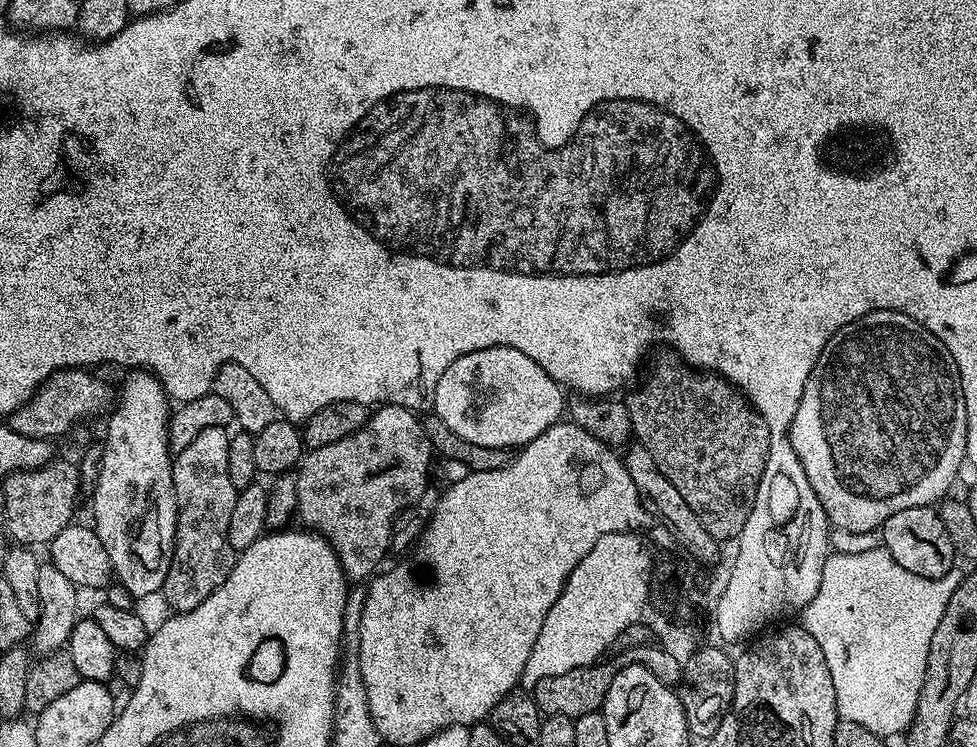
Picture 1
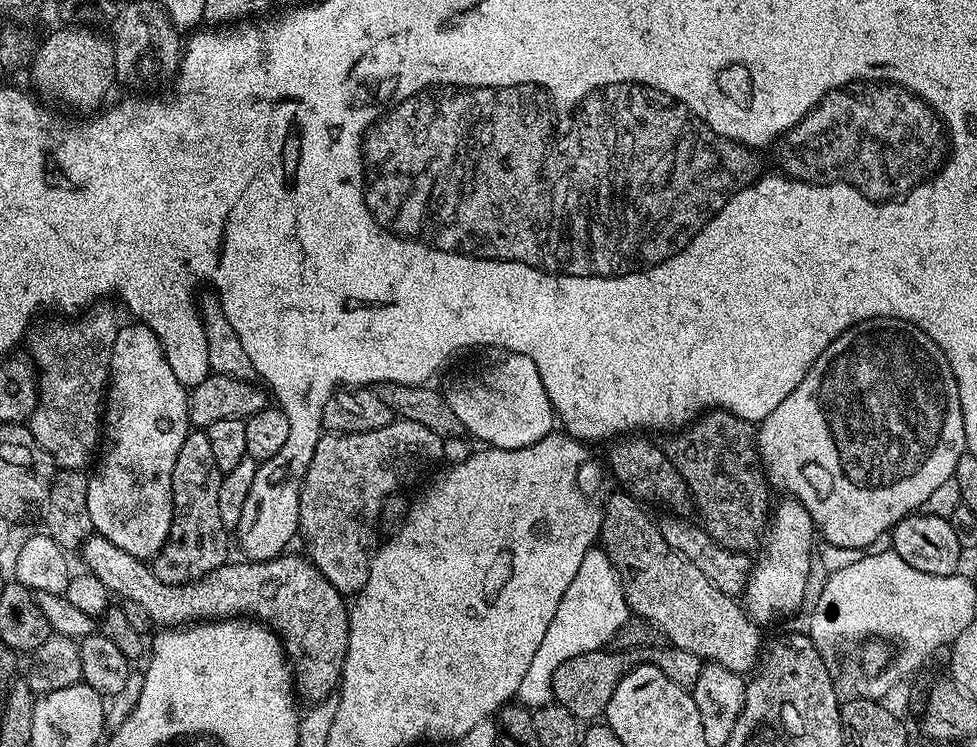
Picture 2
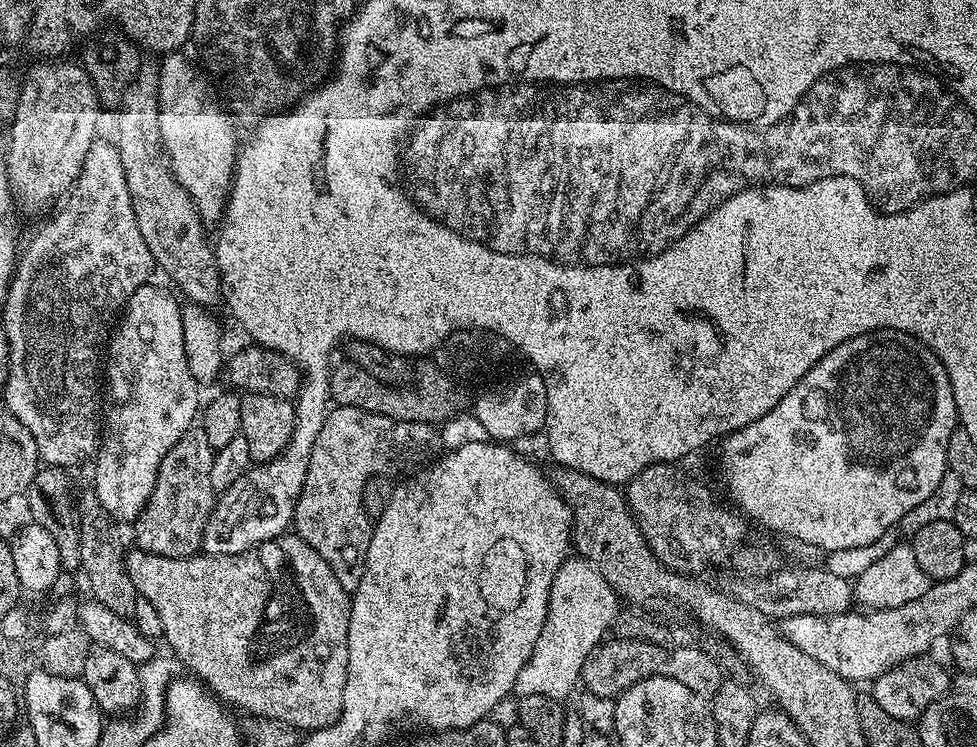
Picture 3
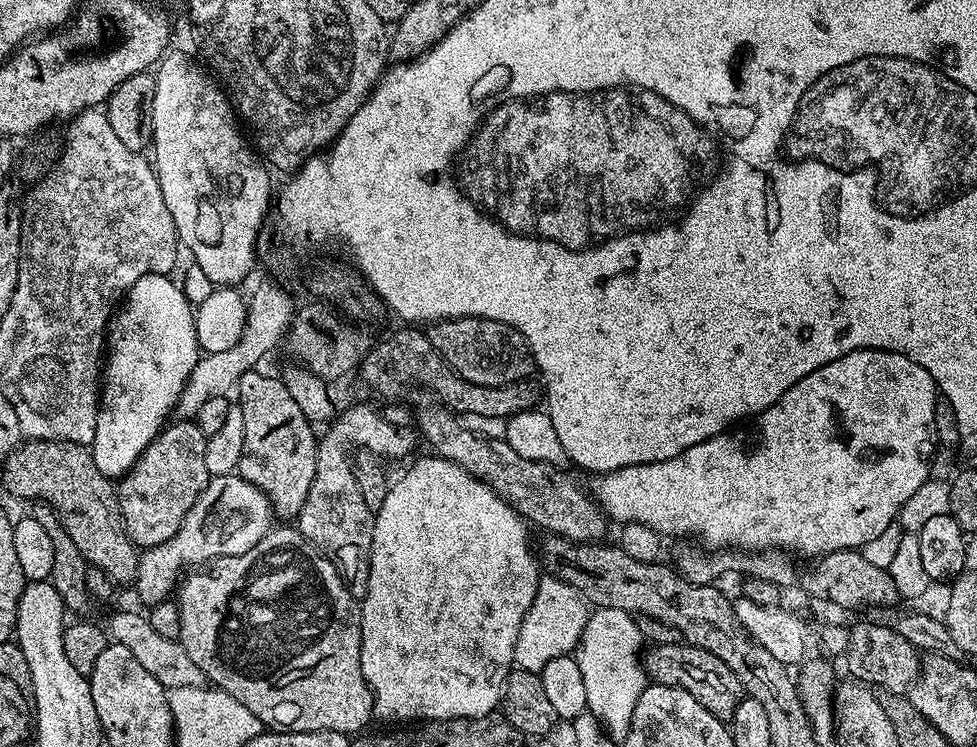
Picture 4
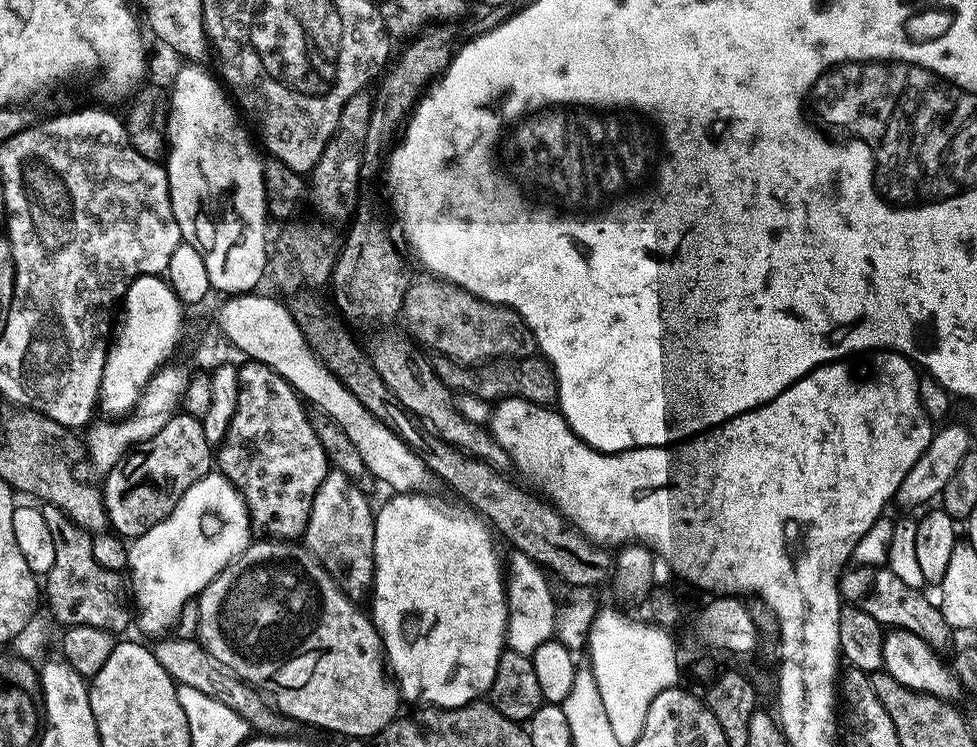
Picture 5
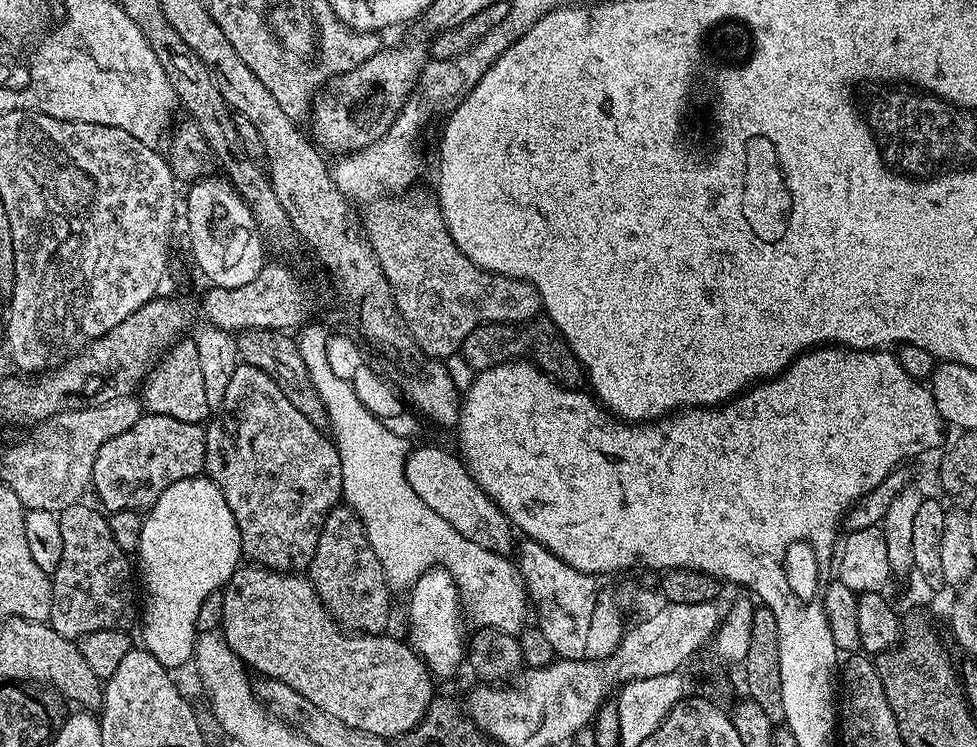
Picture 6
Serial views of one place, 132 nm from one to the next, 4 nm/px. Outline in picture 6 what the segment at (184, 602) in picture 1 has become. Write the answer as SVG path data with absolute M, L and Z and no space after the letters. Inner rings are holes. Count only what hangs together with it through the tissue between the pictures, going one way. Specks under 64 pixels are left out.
M141 415L130 430L110 438L94 458L91 491L109 513L147 510L174 482L189 480L204 472L205 429L198 424L178 422L169 416Z

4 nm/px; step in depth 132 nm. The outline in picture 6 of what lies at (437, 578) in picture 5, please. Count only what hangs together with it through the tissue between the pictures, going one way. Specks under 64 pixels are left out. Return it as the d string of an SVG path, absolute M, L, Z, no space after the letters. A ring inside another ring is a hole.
M439 566L429 568L416 579L416 583L412 585L407 596L407 643L424 659L424 664L433 677L454 675L459 670L460 664L462 668L466 660L466 632L464 636L462 601L452 575Z

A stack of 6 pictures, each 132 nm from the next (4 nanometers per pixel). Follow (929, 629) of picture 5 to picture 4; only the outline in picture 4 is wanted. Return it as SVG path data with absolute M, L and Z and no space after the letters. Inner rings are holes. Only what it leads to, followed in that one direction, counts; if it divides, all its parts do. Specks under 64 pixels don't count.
M700 546L684 548L676 556L674 567L680 575L695 584L716 584L719 576L727 572L744 572L745 577L766 578L766 582L774 582L782 590L792 588L800 580L800 588L817 596L820 600L829 600L840 608L856 608L859 604L868 604L869 609L884 608L895 605L898 593L892 575L886 568L873 566L866 562L863 551L847 548L813 559L812 564L801 574L796 569L797 561L783 550L716 550L708 551Z

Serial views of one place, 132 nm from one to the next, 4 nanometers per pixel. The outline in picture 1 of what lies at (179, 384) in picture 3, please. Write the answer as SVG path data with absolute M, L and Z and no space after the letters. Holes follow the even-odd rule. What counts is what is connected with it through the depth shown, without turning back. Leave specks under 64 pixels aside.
M147 370L127 373L124 385L118 388L114 407L107 417L108 429L104 432L104 448L100 452L100 473L92 492L94 527L106 554L110 554L111 571L115 579L133 598L152 596L161 591L170 570L172 548L176 544L176 495L172 481L172 462L168 447L168 422L170 397L163 383Z

